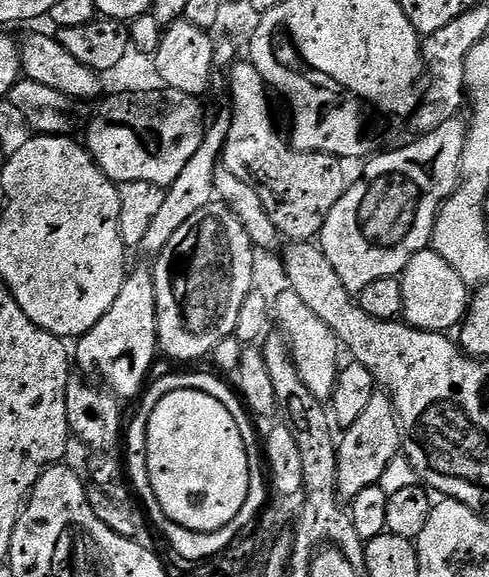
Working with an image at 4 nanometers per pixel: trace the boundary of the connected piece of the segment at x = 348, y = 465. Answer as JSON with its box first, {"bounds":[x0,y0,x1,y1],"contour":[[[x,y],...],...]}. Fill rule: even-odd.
{"bounds":[337,391,404,501],"contour":[[[377,391],[368,409],[353,423],[353,427],[344,430],[342,436],[337,450],[337,492],[342,500],[350,501],[365,488],[380,484],[388,474],[391,462],[400,456],[404,436],[394,401],[386,392]]]}

